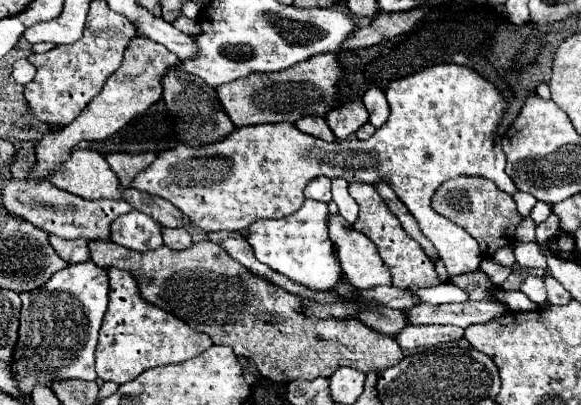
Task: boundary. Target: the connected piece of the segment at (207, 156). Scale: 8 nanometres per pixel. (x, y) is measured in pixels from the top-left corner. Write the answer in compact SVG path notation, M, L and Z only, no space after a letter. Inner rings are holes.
M439 64L439 66L423 68L411 76L393 80L387 86L387 100L391 106L391 116L367 140L325 142L297 130L295 124L289 122L255 124L255 126L235 128L233 134L229 134L225 140L209 146L177 146L173 150L161 152L149 168L137 174L131 186L171 202L195 226L203 228L205 232L217 232L217 230L243 230L261 218L283 218L293 214L303 204L303 188L307 186L309 180L317 176L327 176L327 178L341 176L347 182L355 180L365 184L375 184L377 180L385 180L395 190L399 200L415 216L421 232L433 242L449 276L477 270L483 260L477 240L473 240L461 226L455 226L445 216L437 214L431 206L431 198L445 180L457 176L483 176L493 180L499 190L511 196L513 192L517 192L513 180L505 174L505 154L501 152L501 140L495 136L497 124L501 122L507 102L491 82L481 78L475 70L457 64Z

